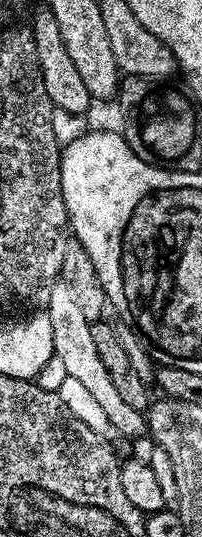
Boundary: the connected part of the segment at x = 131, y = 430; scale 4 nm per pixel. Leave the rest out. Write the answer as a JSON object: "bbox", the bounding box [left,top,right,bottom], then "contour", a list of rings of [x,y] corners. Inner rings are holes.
{"bbox":[47,282,147,437],"contour":[[[57,282],[48,289],[49,305],[47,311],[51,318],[51,334],[53,335],[53,354],[63,361],[63,367],[71,378],[76,378],[93,397],[99,407],[119,430],[122,437],[145,436],[147,432],[147,416],[145,412],[135,410],[135,406],[127,406],[115,382],[111,382],[111,374],[107,374],[107,366],[99,358],[99,350],[95,350],[95,338],[91,334],[91,321],[83,318],[79,305],[75,303],[75,294],[63,282]]]}

